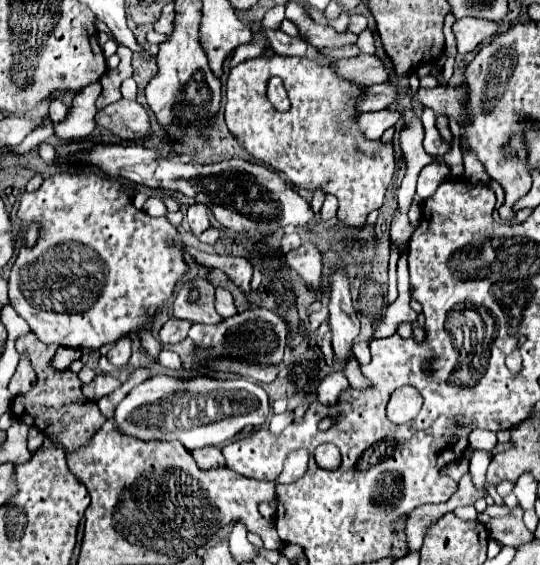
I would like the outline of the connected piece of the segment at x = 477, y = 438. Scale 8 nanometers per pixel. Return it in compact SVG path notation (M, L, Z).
M479 428L474 429L470 433L469 447L471 449L483 449L491 451L497 444L496 433L488 430L482 430Z

